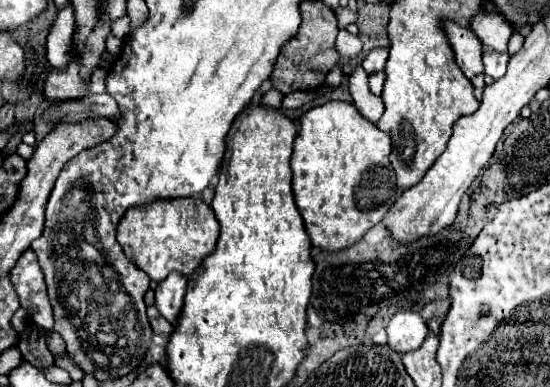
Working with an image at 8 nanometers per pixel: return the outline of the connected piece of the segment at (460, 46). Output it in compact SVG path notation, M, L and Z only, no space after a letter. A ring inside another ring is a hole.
M446 22L446 34L448 40L452 44L452 50L456 54L456 62L462 68L464 76L468 80L472 80L474 76L484 72L482 66L482 44L480 40L474 36L472 30L456 26L452 22Z

